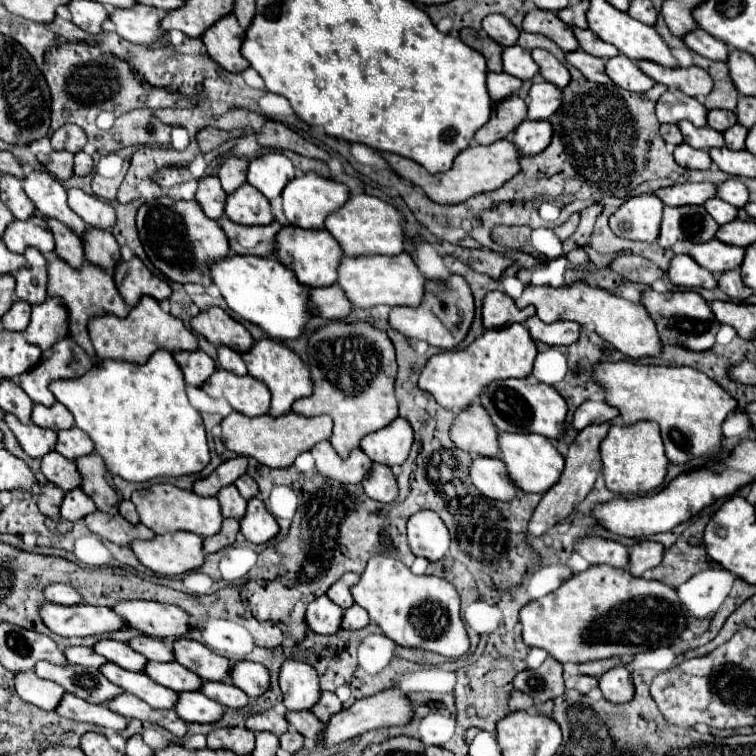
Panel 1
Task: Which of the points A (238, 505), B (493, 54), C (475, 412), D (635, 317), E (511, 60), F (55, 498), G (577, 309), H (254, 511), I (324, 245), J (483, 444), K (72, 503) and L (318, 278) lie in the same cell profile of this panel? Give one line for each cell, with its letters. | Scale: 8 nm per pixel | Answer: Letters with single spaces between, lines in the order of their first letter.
A
B
C J
D G
E
F
H
I L
K

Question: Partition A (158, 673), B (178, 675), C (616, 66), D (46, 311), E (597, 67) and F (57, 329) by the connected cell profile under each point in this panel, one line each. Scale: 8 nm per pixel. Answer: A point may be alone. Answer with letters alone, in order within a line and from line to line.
A B
C
D F
E

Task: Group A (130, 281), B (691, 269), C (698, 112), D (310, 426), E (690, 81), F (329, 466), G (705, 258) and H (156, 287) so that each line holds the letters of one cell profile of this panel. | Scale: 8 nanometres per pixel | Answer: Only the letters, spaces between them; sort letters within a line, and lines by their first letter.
A H
B
C
D
E
F
G

